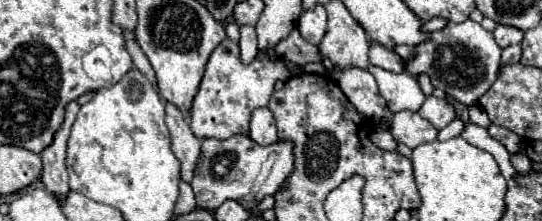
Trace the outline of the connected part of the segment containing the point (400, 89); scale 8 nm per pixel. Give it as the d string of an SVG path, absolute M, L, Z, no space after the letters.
M368 66L368 72L374 74L380 94L386 100L388 108L392 114L402 112L402 110L412 110L418 112L420 104L424 104L426 96L422 94L416 78L408 72L402 74L394 74L388 70L382 70L378 66Z

